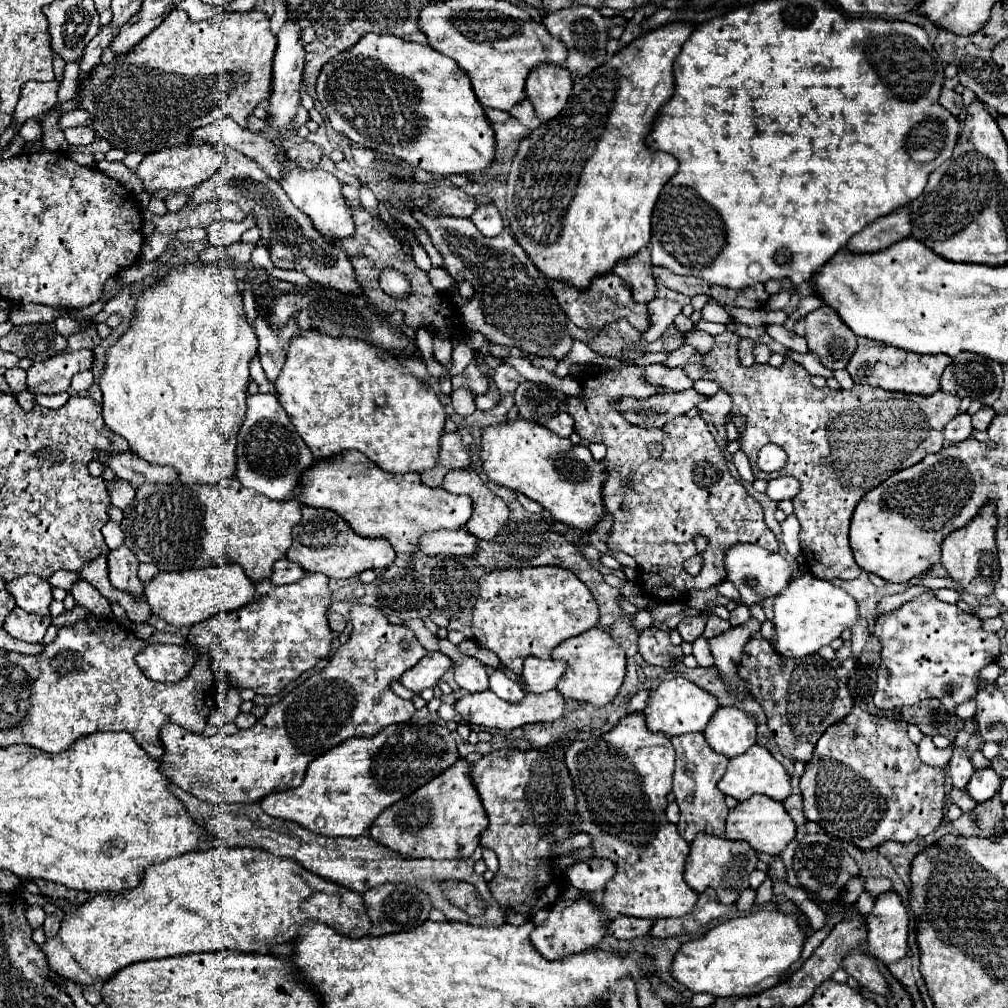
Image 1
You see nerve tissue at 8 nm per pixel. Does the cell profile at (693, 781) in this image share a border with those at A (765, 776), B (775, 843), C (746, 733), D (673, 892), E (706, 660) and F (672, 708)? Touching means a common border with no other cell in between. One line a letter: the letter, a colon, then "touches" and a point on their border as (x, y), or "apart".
A: touches (721, 778)
B: touches (725, 822)
C: touches (712, 747)
D: touches (675, 762)
E: apart
F: touches (686, 732)

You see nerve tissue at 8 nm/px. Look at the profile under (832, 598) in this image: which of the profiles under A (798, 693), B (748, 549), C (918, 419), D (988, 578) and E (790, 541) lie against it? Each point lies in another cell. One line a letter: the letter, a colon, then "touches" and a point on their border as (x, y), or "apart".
A: touches (790, 656)
B: touches (785, 587)
C: touches (818, 577)
D: apart
E: apart

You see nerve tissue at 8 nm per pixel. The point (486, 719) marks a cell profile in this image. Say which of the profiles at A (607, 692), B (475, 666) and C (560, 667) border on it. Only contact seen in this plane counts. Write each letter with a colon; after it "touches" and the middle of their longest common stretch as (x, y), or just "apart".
A: touches (560, 693)
B: touches (477, 692)
C: touches (537, 692)

